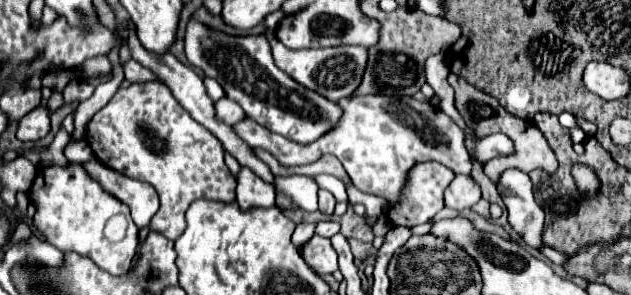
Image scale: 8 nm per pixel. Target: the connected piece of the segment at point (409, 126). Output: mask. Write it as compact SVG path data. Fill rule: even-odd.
M372 94L350 96L338 100L338 104L342 108L340 120L312 144L290 142L280 134L268 132L250 116L244 116L240 122L232 124L232 128L242 140L246 140L246 144L250 144L252 148L268 150L286 168L312 164L324 154L334 154L360 192L382 196L388 202L400 200L400 192L408 182L408 172L420 162L438 160L452 168L456 174L470 174L472 162L466 148L464 132L434 104L418 102L408 96L388 98Z

